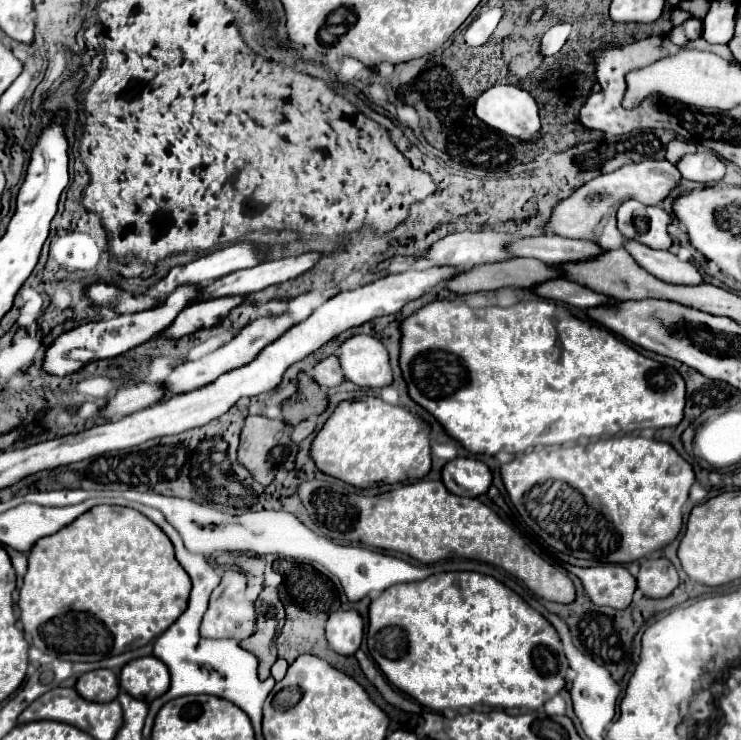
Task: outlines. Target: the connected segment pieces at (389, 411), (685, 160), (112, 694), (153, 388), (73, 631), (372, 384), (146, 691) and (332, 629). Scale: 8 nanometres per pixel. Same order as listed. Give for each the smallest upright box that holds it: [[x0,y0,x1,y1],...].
[[309,396,431,490],[677,152,725,182],[75,670,117,702],[103,384,161,420],[17,506,191,662],[339,334,393,388],[119,656,169,704],[325,612,363,656]]

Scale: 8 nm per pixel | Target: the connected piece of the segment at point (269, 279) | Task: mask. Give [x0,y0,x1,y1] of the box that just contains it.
[209,252,321,298]

